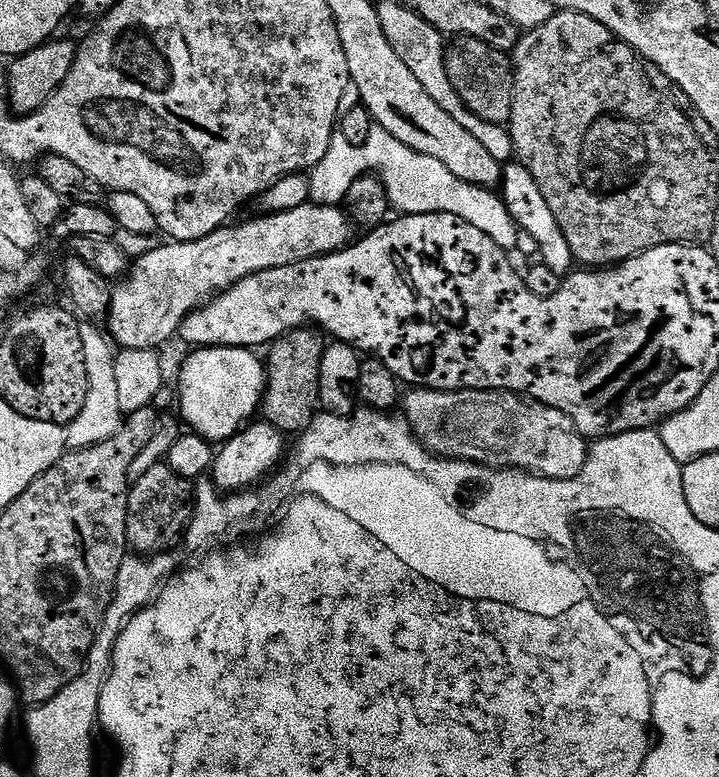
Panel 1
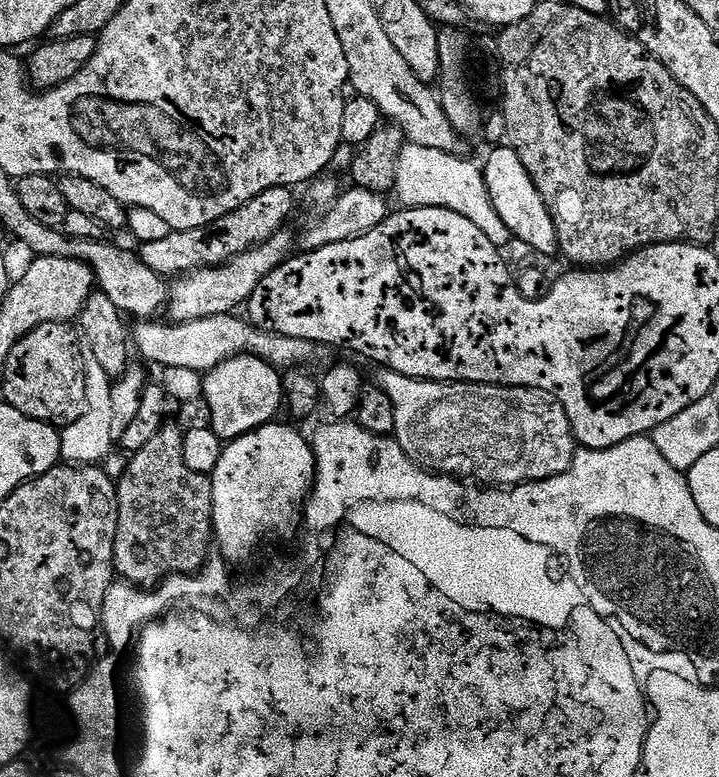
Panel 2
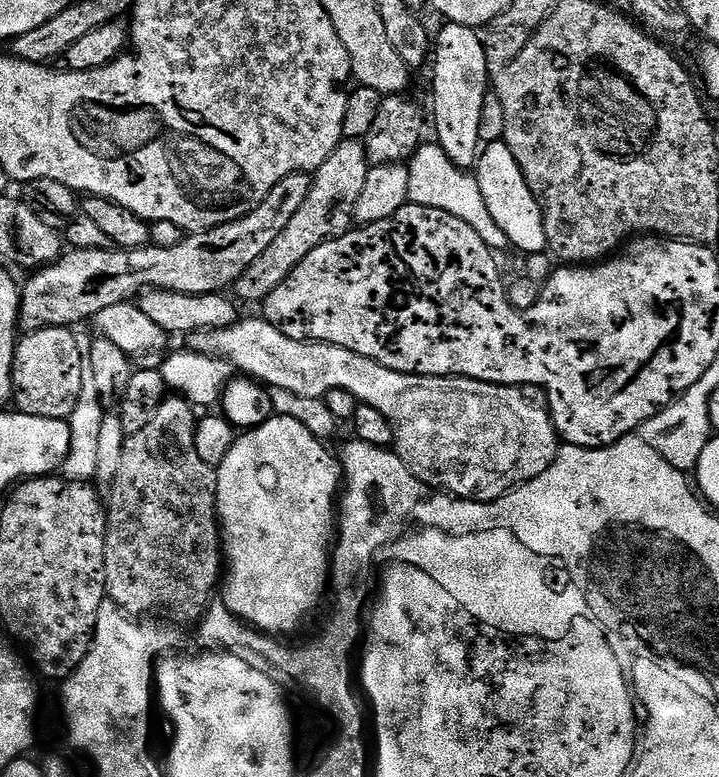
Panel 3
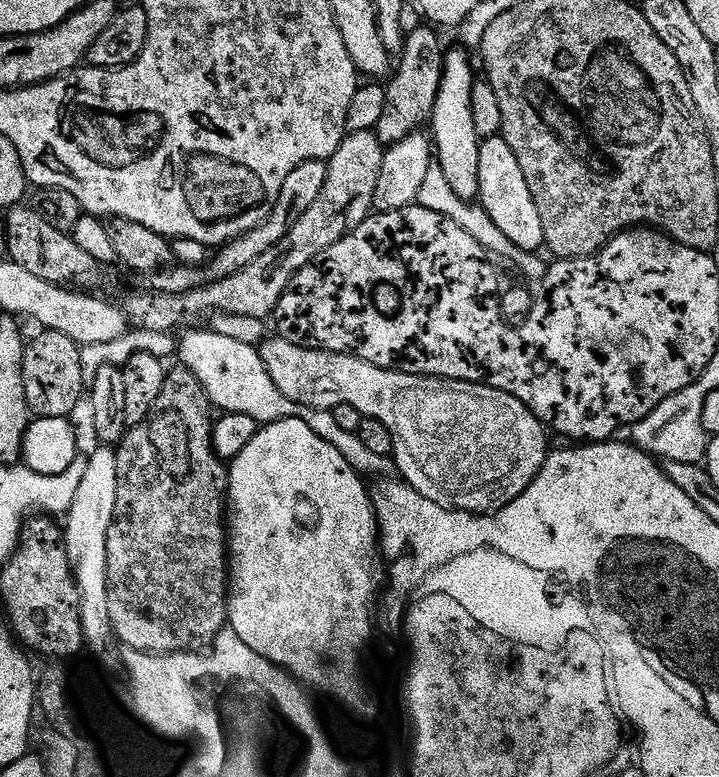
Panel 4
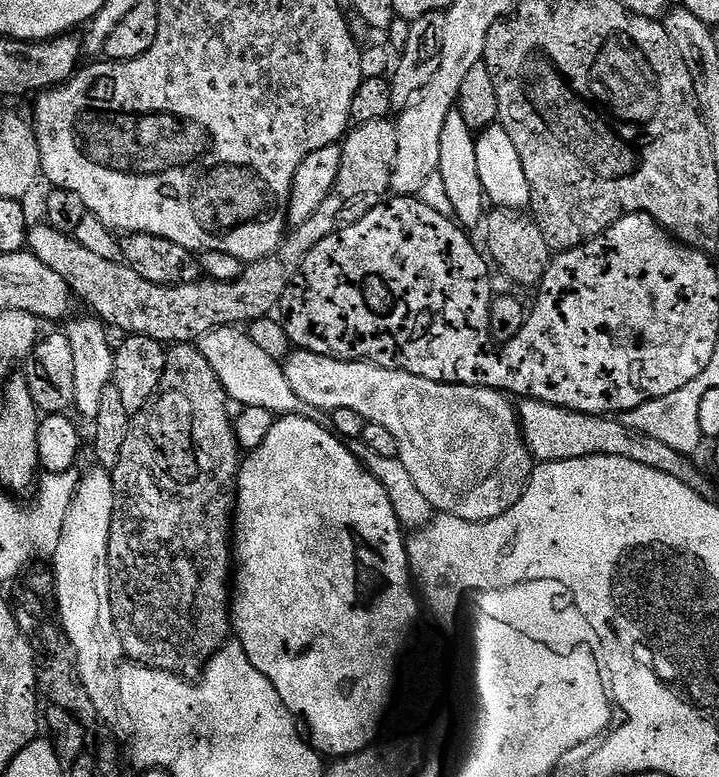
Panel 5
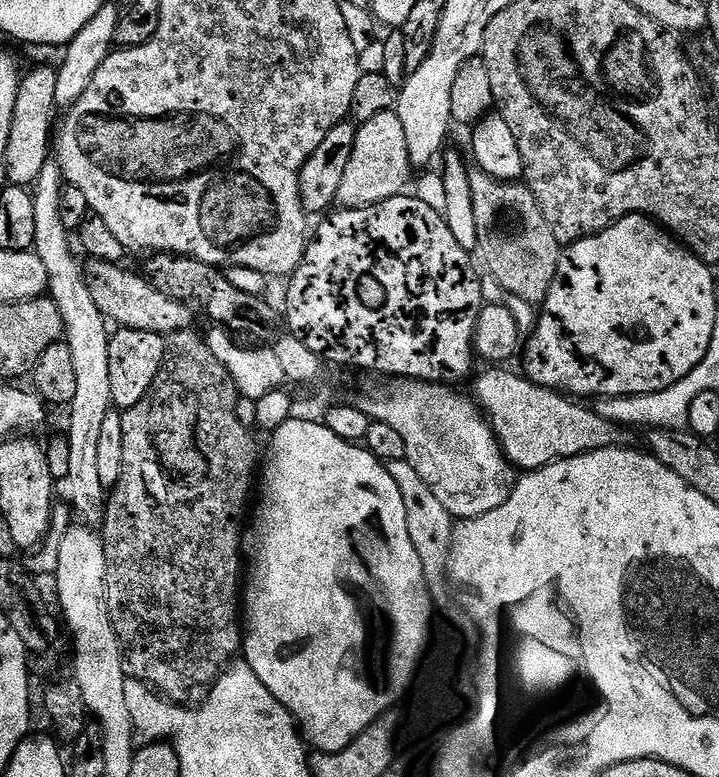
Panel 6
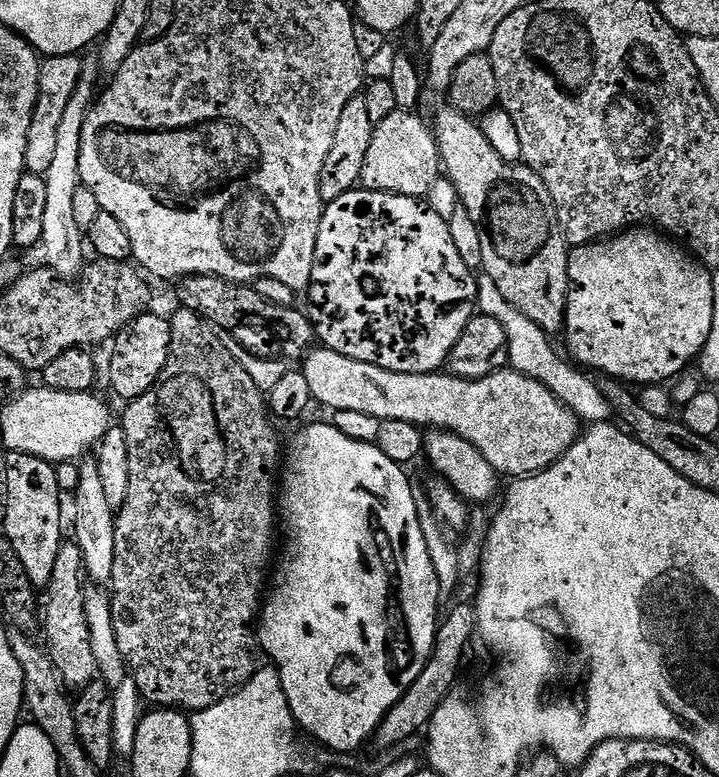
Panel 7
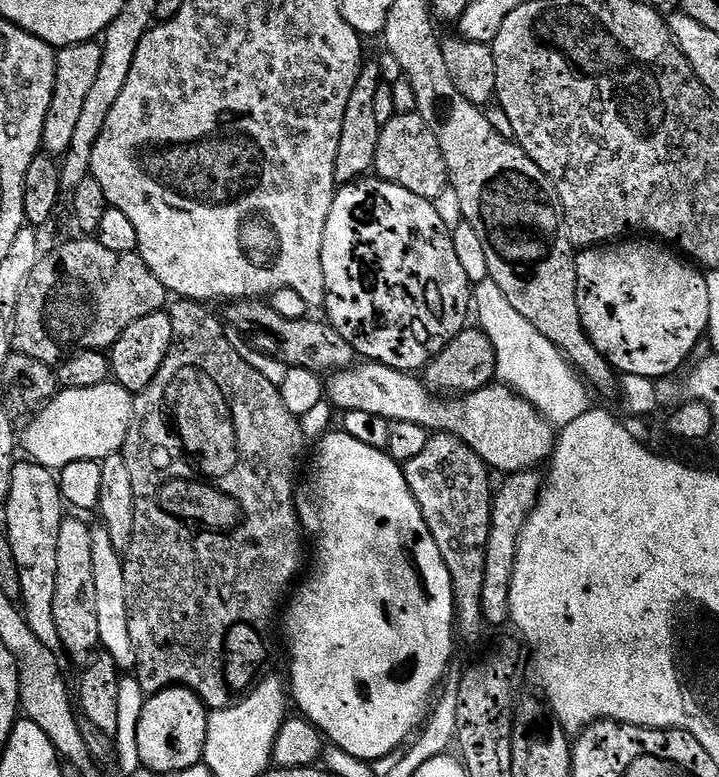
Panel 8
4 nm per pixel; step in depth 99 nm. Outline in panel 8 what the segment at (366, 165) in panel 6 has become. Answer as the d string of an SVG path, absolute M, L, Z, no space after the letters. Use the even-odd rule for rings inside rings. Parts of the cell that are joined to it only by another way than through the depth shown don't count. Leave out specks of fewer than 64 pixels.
M419 114L397 115L390 122L382 125L374 172L381 180L394 182L410 190L410 194L418 194L418 198L426 198L430 201L436 200L450 186L442 146L438 146L438 138L434 138L434 130L430 130L430 126Z

